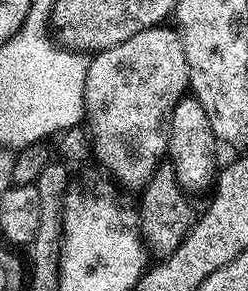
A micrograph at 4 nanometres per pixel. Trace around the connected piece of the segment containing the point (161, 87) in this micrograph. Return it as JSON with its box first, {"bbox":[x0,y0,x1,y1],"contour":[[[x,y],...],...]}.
{"bbox":[85,27,190,186],"contour":[[[155,27],[140,31],[140,35],[132,35],[132,39],[124,39],[124,43],[120,43],[116,47],[108,47],[107,49],[95,52],[89,58],[89,67],[87,69],[86,83],[86,109],[85,116],[94,123],[92,131],[94,138],[92,141],[92,149],[104,164],[114,169],[117,175],[130,185],[145,186],[150,180],[151,175],[156,171],[156,167],[167,156],[170,148],[170,120],[172,119],[172,111],[176,107],[176,103],[180,98],[185,96],[190,84],[190,72],[188,71],[188,59],[184,55],[184,47],[182,46],[182,38],[177,28]]]}

